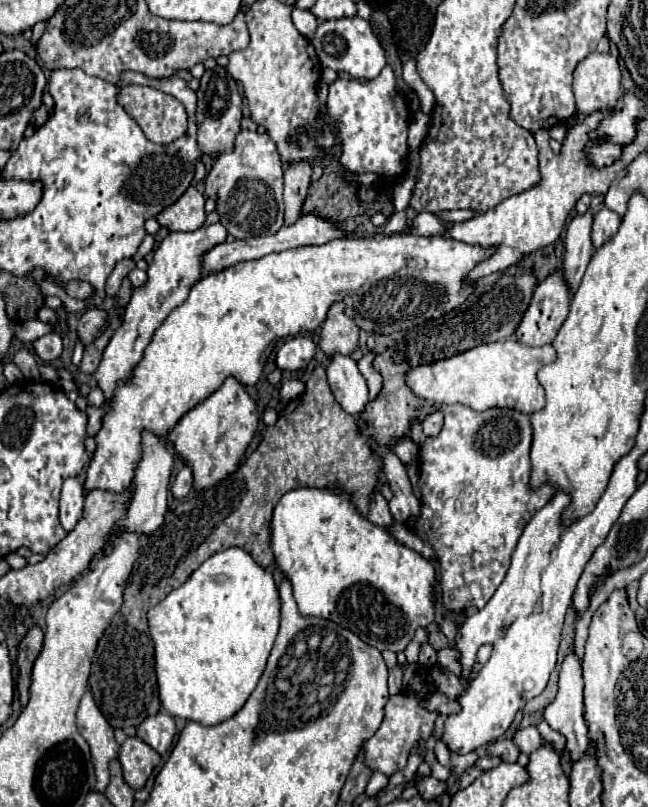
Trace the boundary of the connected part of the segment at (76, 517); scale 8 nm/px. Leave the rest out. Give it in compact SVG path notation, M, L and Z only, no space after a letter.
M66 479L60 497L60 523L66 531L72 531L84 515L84 485L78 479Z

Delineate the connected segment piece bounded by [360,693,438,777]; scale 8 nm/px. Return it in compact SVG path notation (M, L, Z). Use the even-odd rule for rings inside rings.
M394 695L390 697L390 701L386 703L384 709L384 721L380 725L380 729L374 733L374 737L370 737L364 747L360 749L360 753L364 753L366 763L374 769L374 771L382 771L386 777L390 777L392 773L400 771L406 765L410 747L418 745L418 739L426 739L430 737L432 729L434 729L434 721L436 721L438 713L430 713L424 711L418 705L418 699L412 695Z

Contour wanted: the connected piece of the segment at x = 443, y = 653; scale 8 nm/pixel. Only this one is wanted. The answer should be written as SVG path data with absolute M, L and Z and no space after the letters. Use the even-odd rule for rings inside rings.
M442 649L437 652L437 663L440 666L448 668L460 680L461 684L466 688L466 681L462 679L462 669L460 665L460 653L455 649Z

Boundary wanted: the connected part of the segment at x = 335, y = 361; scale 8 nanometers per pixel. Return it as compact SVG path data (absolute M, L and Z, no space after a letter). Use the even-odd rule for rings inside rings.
M334 353L332 357L328 357L326 377L342 409L350 415L362 413L362 409L368 403L368 387L366 387L366 379L360 375L356 367L356 361L346 355Z

